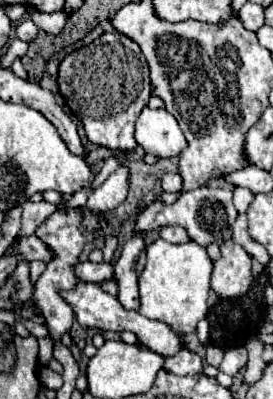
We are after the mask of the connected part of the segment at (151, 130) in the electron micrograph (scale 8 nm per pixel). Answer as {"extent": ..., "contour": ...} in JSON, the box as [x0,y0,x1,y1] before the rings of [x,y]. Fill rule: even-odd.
{"extent":[134,108,186,158],"contour":[[[144,108],[136,120],[134,138],[146,154],[156,158],[172,158],[186,148],[186,136],[178,120],[164,108]]]}

